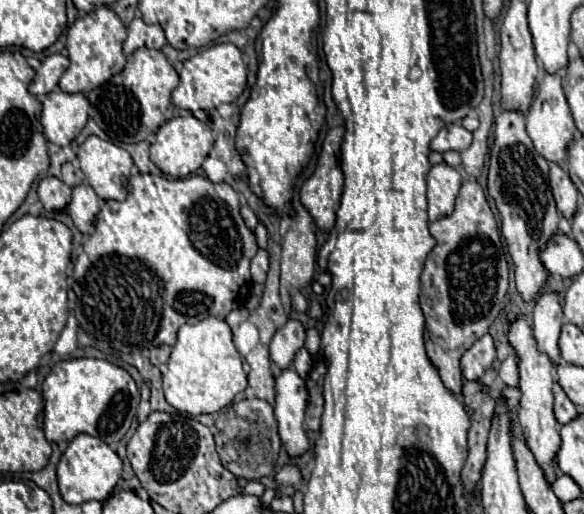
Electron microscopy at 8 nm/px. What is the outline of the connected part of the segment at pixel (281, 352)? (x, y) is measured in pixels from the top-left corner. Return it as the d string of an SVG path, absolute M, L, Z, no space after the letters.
M289 319L285 327L273 335L273 341L269 345L269 359L277 365L279 371L283 371L291 367L295 353L303 345L305 345L305 327L299 321Z

